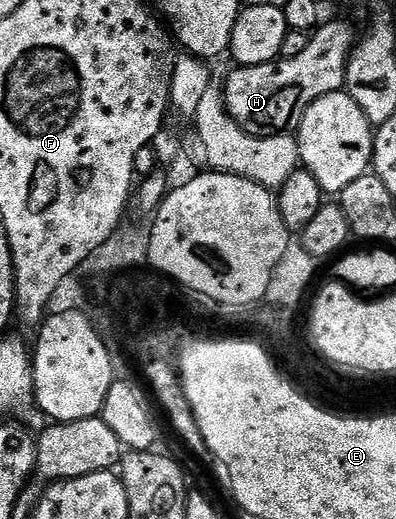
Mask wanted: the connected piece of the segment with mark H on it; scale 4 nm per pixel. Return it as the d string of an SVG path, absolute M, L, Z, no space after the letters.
M331 20L320 23L310 33L305 50L297 58L271 60L261 66L235 66L227 76L227 84L222 85L223 101L227 104L227 113L239 123L241 130L254 136L281 136L290 133L298 125L303 112L317 98L325 94L344 91L347 83L347 59L355 47L357 32L354 32L343 20Z

